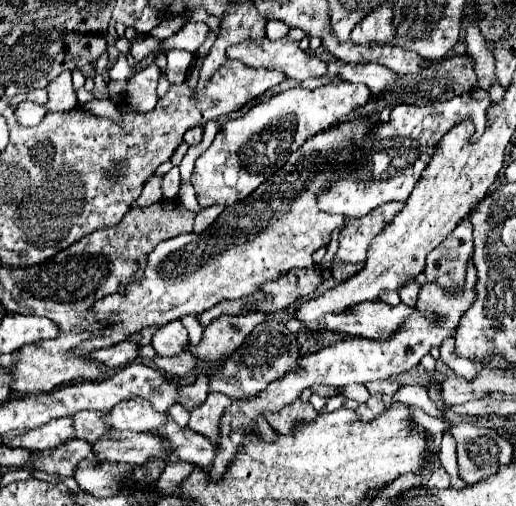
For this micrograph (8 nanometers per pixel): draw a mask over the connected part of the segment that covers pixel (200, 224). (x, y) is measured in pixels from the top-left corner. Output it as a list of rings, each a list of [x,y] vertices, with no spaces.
[[[209,206],[209,208],[201,208],[201,212],[197,214],[197,218],[195,218],[195,228],[193,228],[193,232],[201,232],[201,230],[205,230],[207,226],[211,226],[213,224],[213,220],[221,214],[221,210],[223,210],[223,206]]]

